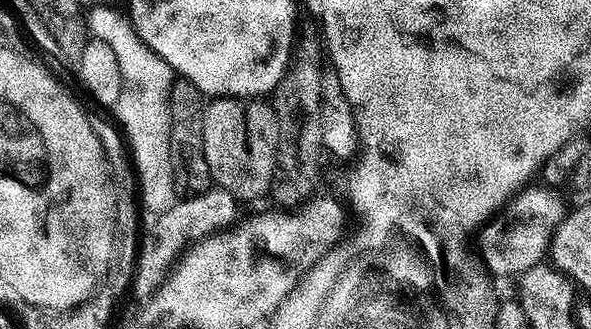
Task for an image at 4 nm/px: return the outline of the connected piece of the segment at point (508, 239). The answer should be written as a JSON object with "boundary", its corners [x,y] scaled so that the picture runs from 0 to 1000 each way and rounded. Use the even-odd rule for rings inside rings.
{"boundary":[[[892,565],[865,605],[865,617],[843,657],[816,684],[809,708],[809,775],[826,830],[838,839],[876,845],[888,821],[920,799],[932,763],[932,726],[939,720],[939,690],[956,653],[953,608],[932,565]]]}

